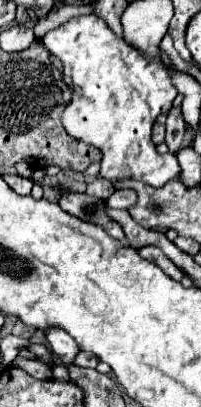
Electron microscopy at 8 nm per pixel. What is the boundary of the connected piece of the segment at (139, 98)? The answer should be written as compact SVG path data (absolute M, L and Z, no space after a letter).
M76 16L62 26L46 32L42 38L44 46L50 50L52 56L56 56L64 66L64 82L72 88L74 96L68 108L62 114L62 126L64 130L78 140L86 140L88 144L102 150L102 170L100 176L116 182L116 180L140 180L152 188L162 188L166 182L170 182L174 176L180 176L182 168L174 154L166 152L160 154L156 150L156 144L152 142L152 124L154 120L168 112L172 108L172 100L176 98L176 88L172 86L170 74L166 68L162 68L158 62L148 62L146 58L136 52L130 44L126 44L122 38L118 38L108 24L94 16Z

